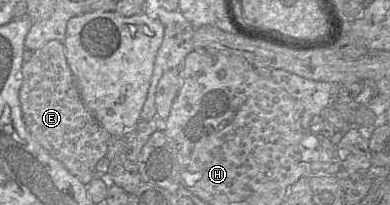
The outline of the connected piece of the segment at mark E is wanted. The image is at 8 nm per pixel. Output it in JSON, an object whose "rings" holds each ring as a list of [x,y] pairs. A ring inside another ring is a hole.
{"rings":[[[51,40],[33,51],[31,58],[21,68],[19,100],[23,120],[32,137],[84,185],[94,178],[97,163],[106,155],[110,134],[99,124],[83,103],[75,78],[67,63],[63,42]]]}

